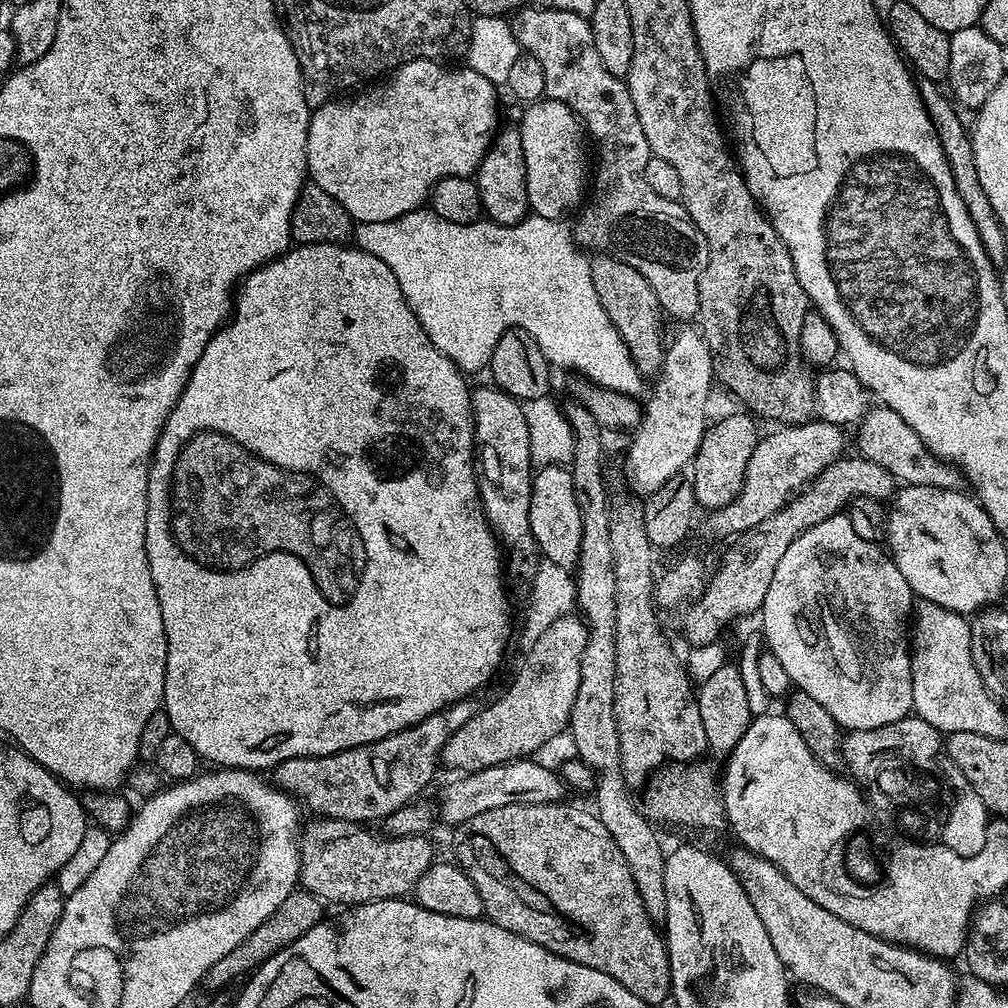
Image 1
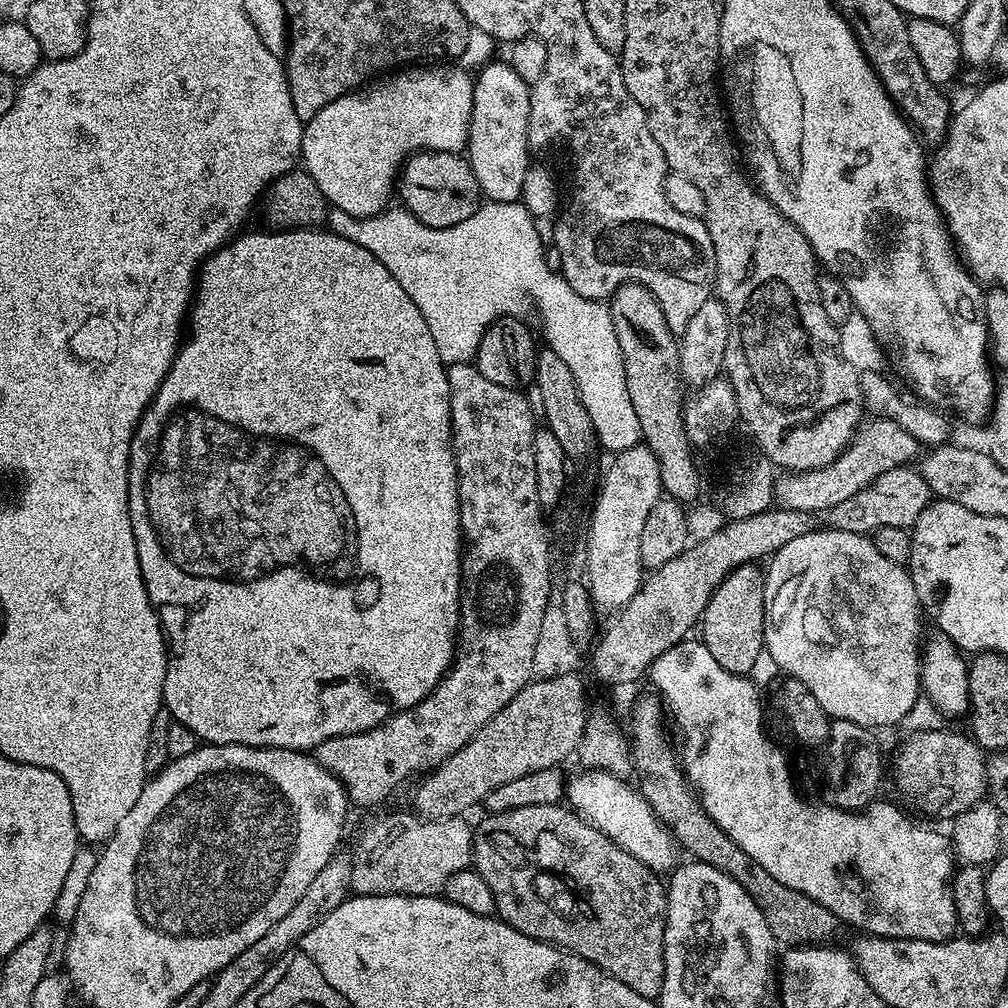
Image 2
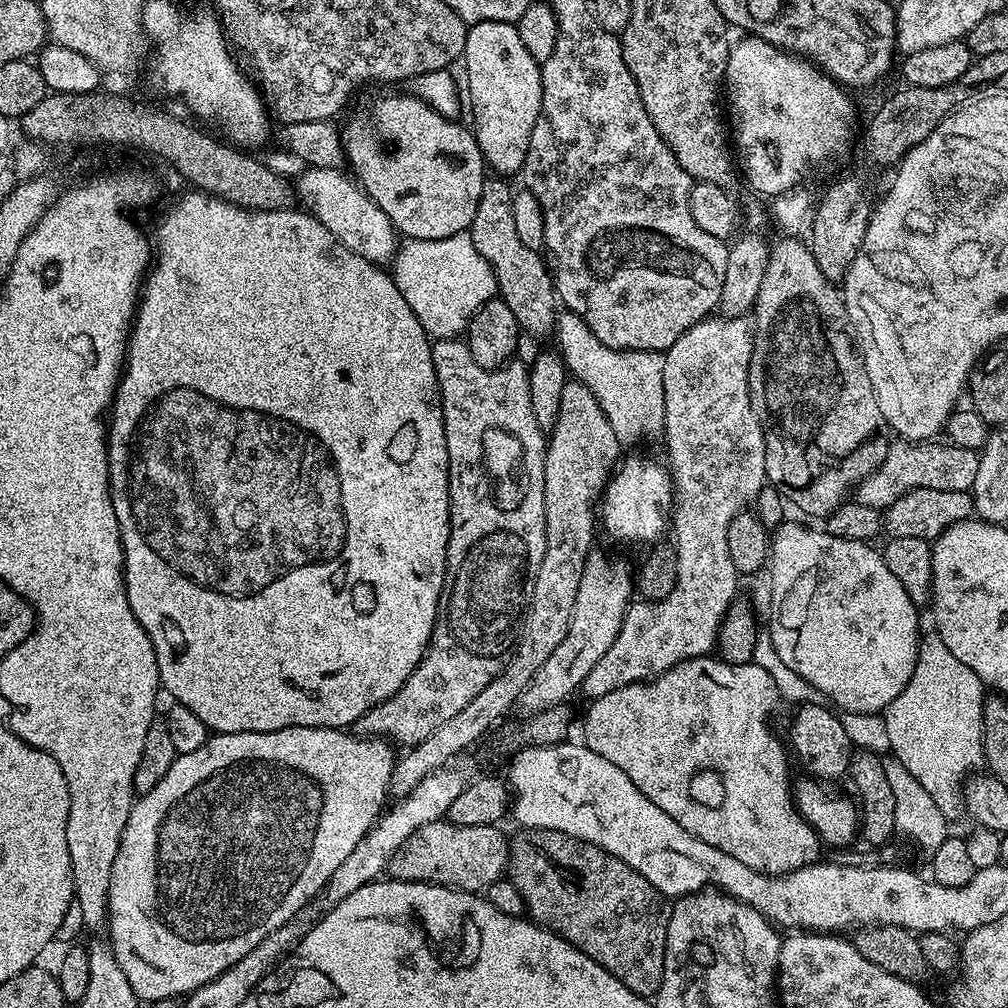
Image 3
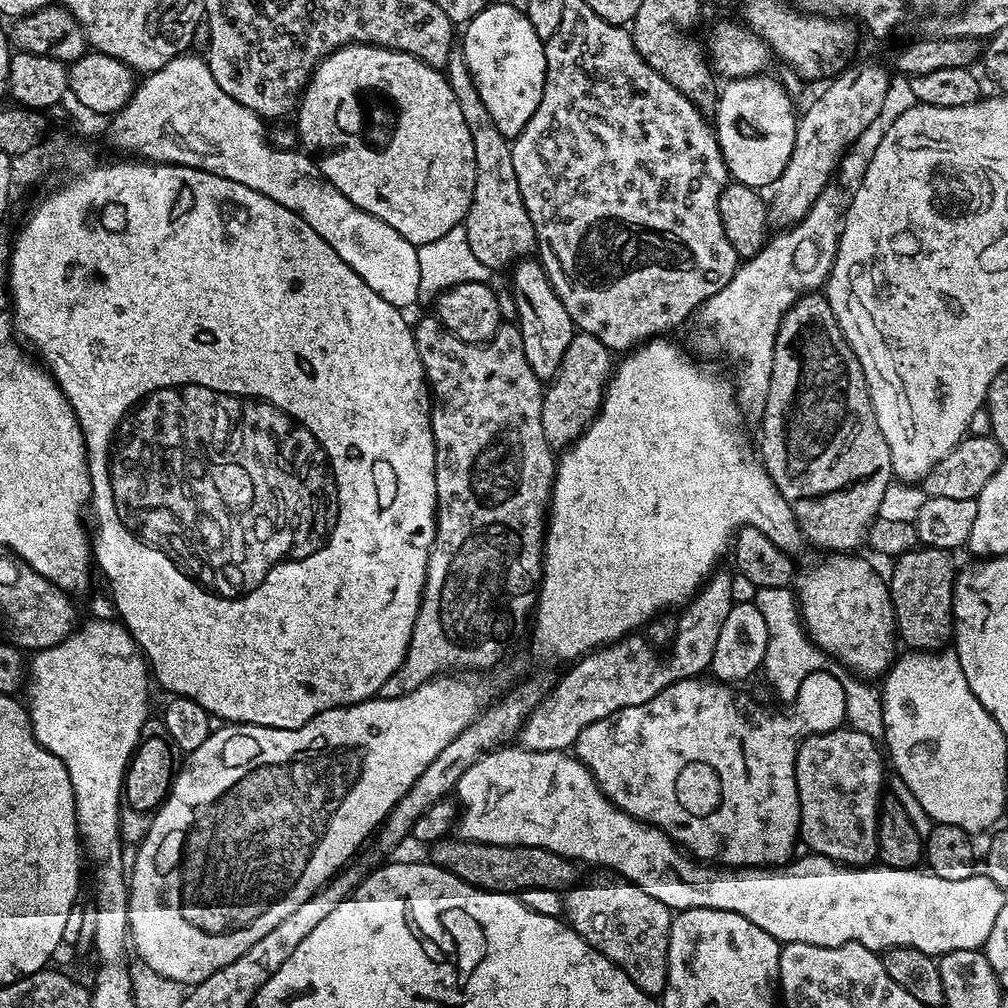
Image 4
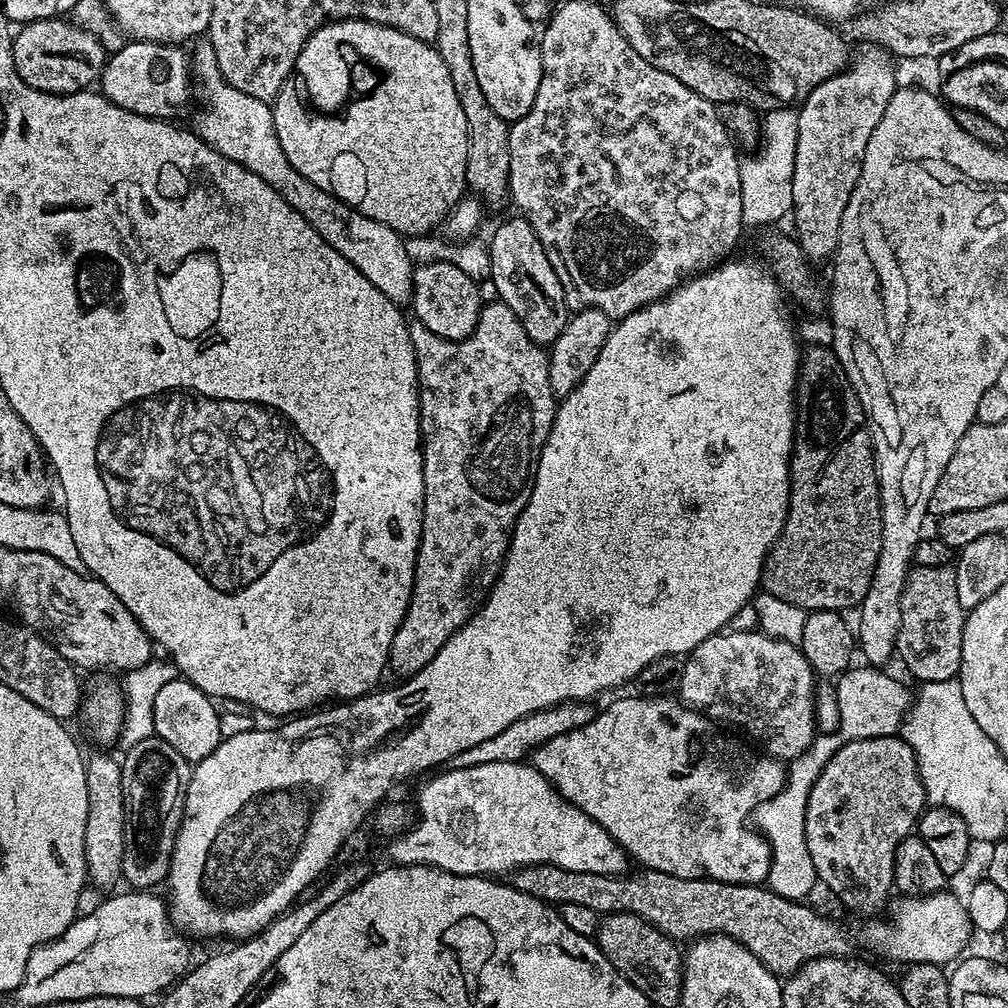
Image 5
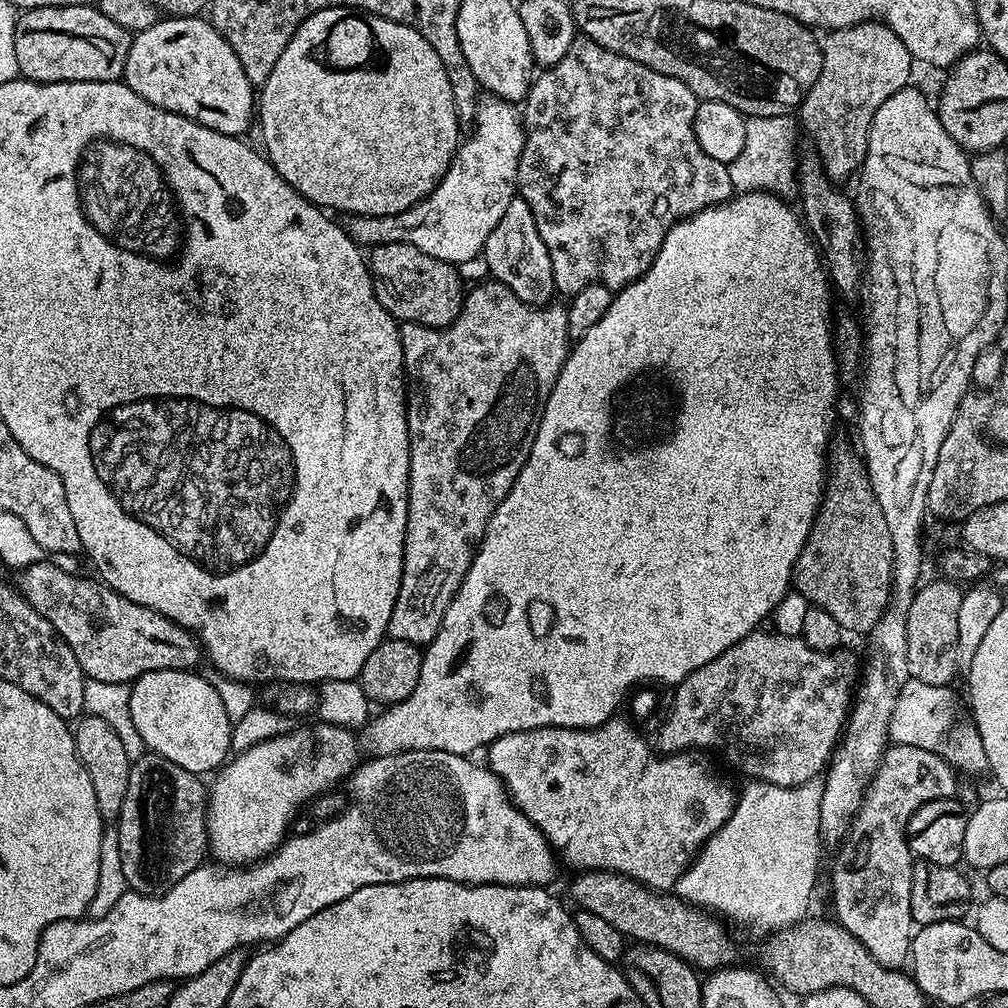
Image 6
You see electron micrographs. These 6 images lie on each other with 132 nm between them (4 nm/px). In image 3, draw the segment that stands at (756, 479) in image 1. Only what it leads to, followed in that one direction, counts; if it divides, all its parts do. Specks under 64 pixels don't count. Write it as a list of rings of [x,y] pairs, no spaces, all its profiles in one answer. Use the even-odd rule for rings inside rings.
[[[940,442],[896,443],[889,447],[880,469],[871,472],[868,477],[856,484],[855,503],[887,510],[891,504],[898,502],[898,498],[910,494],[916,488],[968,492],[974,486],[974,478],[978,478],[979,451],[963,449],[962,446],[949,442],[943,442],[943,444],[936,444]]]

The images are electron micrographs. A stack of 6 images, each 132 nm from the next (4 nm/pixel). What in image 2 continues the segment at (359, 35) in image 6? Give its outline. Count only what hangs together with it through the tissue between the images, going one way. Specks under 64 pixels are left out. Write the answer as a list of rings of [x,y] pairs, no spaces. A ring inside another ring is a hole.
[[[419,151],[408,157],[404,161],[403,169],[398,177],[398,196],[402,199],[403,207],[408,212],[418,218],[431,228],[445,228],[446,226],[458,226],[458,222],[466,222],[470,214],[474,214],[480,209],[482,197],[478,178],[474,178],[474,170],[469,166],[467,159],[463,155],[454,152],[426,152]]]

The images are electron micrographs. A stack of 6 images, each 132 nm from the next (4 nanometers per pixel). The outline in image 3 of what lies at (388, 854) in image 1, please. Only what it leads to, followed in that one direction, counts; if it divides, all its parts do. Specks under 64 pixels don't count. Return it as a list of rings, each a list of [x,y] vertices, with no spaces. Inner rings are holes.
[[[447,818],[435,820],[410,834],[406,842],[393,854],[386,872],[391,879],[406,882],[437,884],[443,888],[453,888],[459,892],[483,893],[494,882],[498,882],[508,872],[510,840],[499,832],[497,825],[462,826],[452,824]]]

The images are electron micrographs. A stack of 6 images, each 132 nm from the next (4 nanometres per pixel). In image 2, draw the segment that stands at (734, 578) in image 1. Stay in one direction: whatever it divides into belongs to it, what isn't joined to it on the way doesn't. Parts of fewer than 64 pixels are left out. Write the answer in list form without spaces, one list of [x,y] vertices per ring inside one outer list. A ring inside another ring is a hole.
[[[905,466],[886,470],[886,474],[882,474],[868,488],[858,490],[854,498],[838,502],[838,506],[828,511],[826,520],[831,527],[843,532],[871,534],[886,526],[911,530],[920,520],[922,510],[926,510],[933,499],[934,495],[919,471],[915,467]]]

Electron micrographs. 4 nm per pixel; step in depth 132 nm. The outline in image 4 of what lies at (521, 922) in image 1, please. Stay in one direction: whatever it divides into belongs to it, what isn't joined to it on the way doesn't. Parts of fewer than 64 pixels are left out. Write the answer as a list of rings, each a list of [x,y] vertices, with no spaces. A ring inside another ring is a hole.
[[[623,878],[611,879],[596,880],[593,884],[581,883],[571,889],[566,896],[567,923],[571,924],[582,938],[586,938],[586,942],[590,942],[594,950],[598,950],[606,958],[610,958],[610,962],[618,965],[628,975],[630,982],[638,986],[638,990],[642,990],[647,996],[659,997],[668,981],[668,943],[673,909],[658,902],[658,898],[650,898],[650,894],[646,894],[646,890],[642,890],[637,884],[631,884]]]

